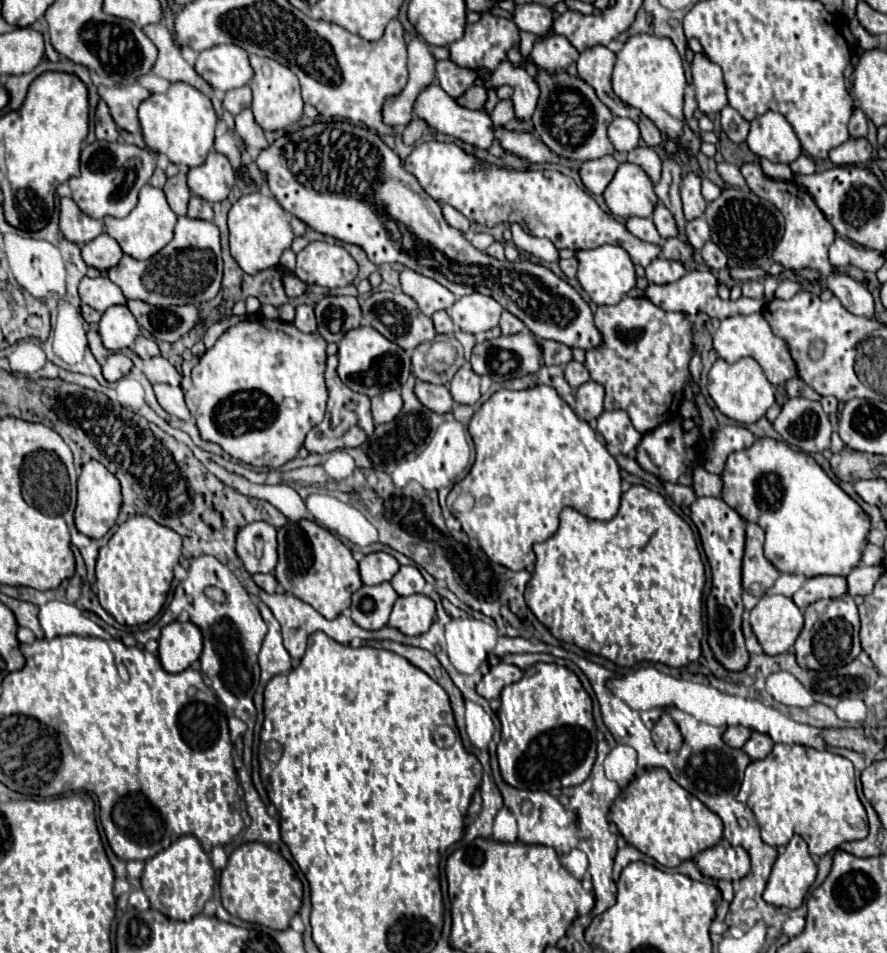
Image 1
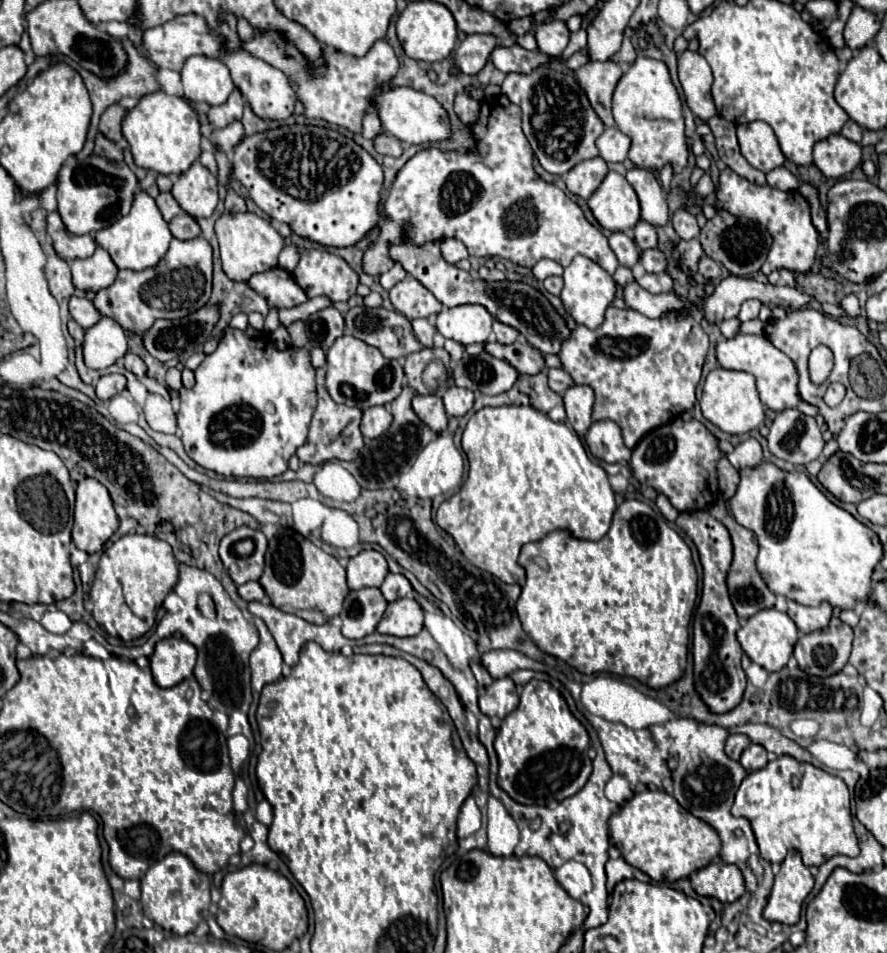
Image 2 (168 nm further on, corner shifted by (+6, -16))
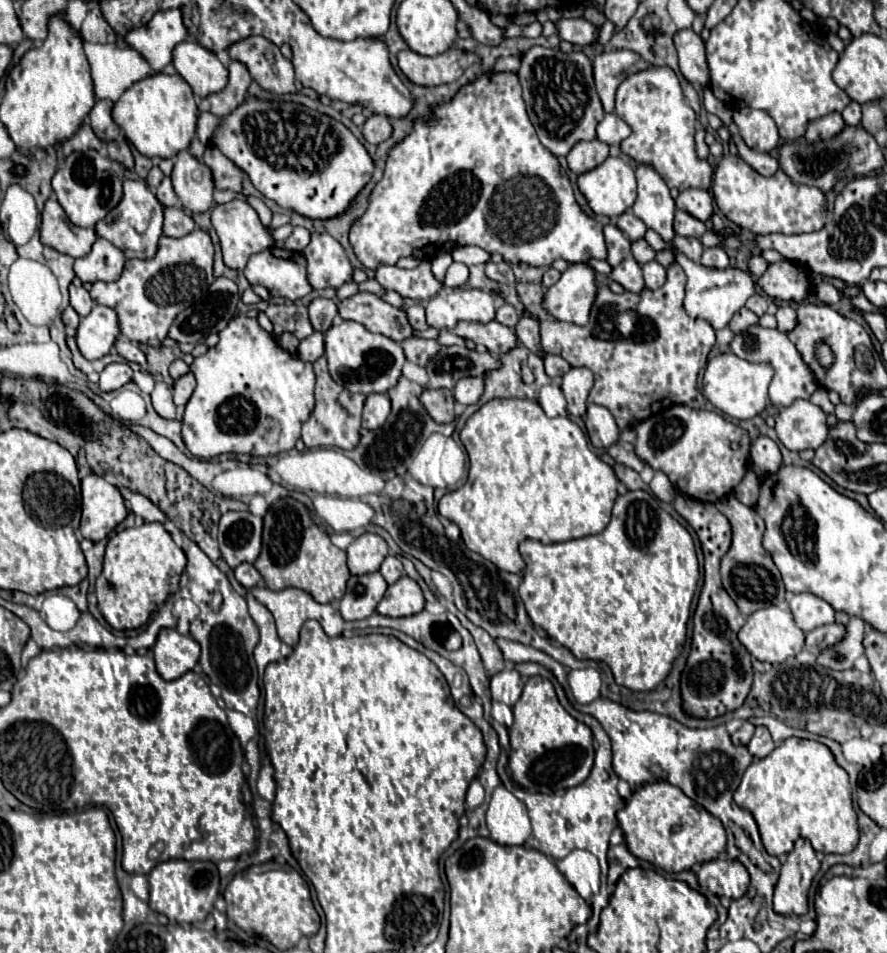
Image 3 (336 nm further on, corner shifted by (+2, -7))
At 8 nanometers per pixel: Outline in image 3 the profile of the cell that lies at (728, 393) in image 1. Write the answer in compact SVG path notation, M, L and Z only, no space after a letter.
M721 353L709 359L703 377L703 395L725 415L733 419L753 419L767 405L767 387L773 379L773 371L767 365L757 365L737 357L735 353Z

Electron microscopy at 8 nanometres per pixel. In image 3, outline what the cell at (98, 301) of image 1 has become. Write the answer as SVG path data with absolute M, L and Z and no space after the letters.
M69 285L69 299L71 299L71 307L73 307L81 317L89 315L91 307L95 305L93 299L91 299L91 295L89 295L83 287L75 287L75 285Z

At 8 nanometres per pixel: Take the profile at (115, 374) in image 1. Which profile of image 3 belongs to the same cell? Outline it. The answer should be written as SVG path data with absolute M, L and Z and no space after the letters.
M111 363L101 371L99 389L101 391L115 391L121 389L125 383L129 383L133 377L133 371L127 363Z

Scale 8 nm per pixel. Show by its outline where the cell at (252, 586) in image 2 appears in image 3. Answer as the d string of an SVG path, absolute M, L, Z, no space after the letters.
M241 563L239 567L235 567L235 579L243 585L243 587L255 587L259 581L261 581L261 575L259 575L259 571L253 567L253 565L249 565L249 563Z

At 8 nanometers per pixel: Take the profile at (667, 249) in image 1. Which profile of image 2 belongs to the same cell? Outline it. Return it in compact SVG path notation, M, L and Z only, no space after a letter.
M653 248L653 250L645 250L641 252L641 262L645 266L647 272L651 274L659 274L659 272L665 272L667 270L667 258L661 250Z

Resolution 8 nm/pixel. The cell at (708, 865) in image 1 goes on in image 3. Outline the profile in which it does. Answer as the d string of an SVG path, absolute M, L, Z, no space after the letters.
M709 861L697 871L699 887L717 897L741 899L749 887L749 873L739 861Z

